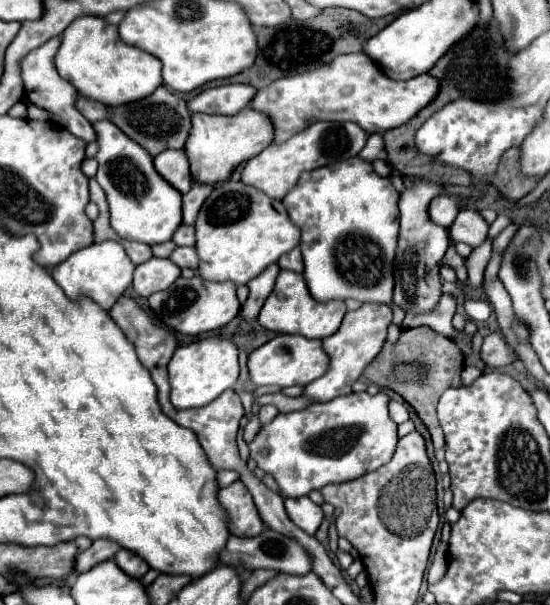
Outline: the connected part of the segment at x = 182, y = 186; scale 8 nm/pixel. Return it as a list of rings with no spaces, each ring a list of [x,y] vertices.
[[[166,150],[154,158],[156,172],[178,192],[186,194],[192,186],[190,166],[184,150]]]

